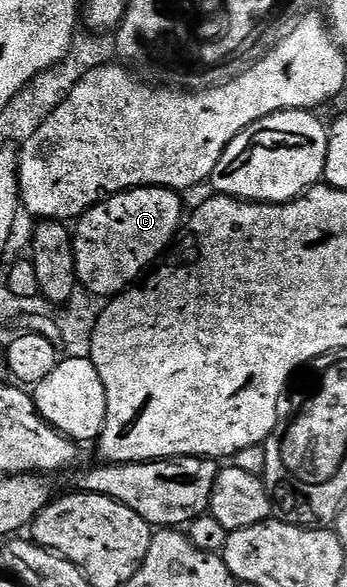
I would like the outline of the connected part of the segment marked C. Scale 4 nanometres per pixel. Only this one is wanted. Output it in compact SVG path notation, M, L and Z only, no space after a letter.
M137 186L134 190L111 194L91 206L77 219L72 234L79 283L83 287L86 285L92 293L99 294L102 300L135 285L165 252L178 225L181 222L183 225L182 198L179 191L167 190L164 186Z

